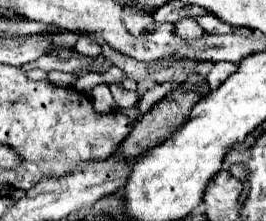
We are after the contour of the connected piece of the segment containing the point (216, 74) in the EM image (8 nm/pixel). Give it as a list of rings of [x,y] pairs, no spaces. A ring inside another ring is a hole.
[[[214,63],[212,71],[206,75],[210,91],[218,89],[226,81],[226,77],[230,77],[236,69],[238,69],[238,65],[234,65],[234,63]]]

